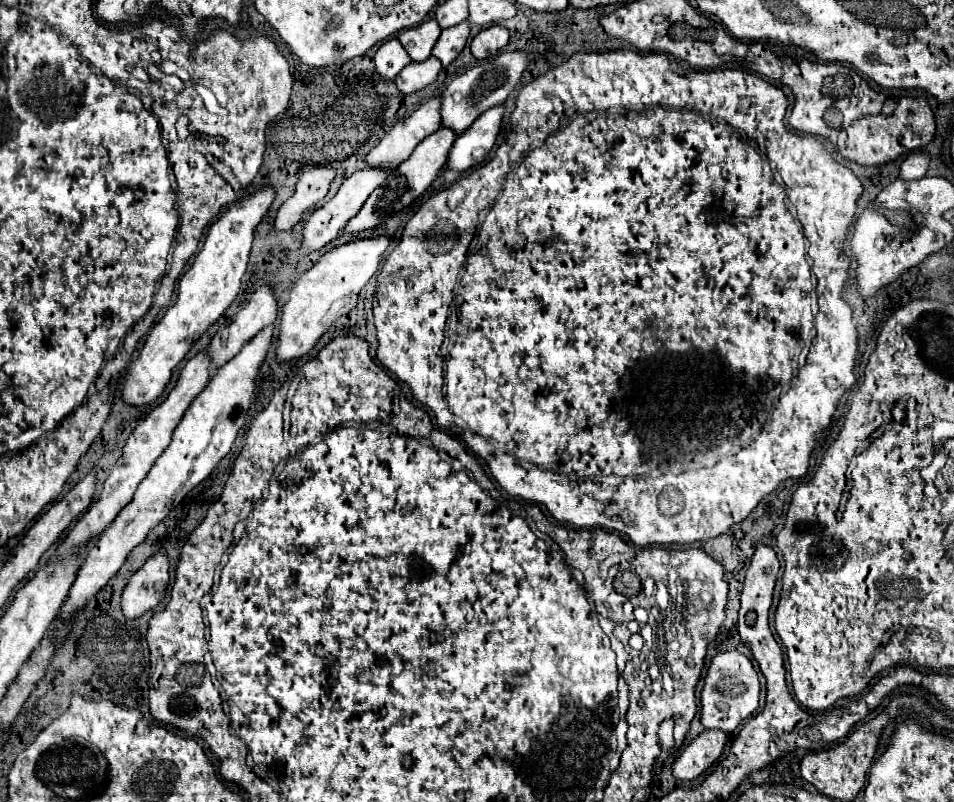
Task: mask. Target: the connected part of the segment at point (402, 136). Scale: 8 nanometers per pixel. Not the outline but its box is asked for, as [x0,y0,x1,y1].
[366,99,440,169]

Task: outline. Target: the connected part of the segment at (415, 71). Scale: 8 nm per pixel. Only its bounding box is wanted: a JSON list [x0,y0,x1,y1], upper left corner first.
[394,57,440,93]

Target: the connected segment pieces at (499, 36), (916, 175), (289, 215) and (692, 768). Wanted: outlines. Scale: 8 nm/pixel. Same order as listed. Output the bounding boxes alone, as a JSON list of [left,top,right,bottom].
[[470,25,508,59],[900,153,928,181],[274,167,336,231],[672,729,726,781]]

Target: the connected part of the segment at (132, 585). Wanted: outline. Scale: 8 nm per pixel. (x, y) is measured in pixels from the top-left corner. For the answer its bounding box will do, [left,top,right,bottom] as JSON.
[122,553,168,619]

